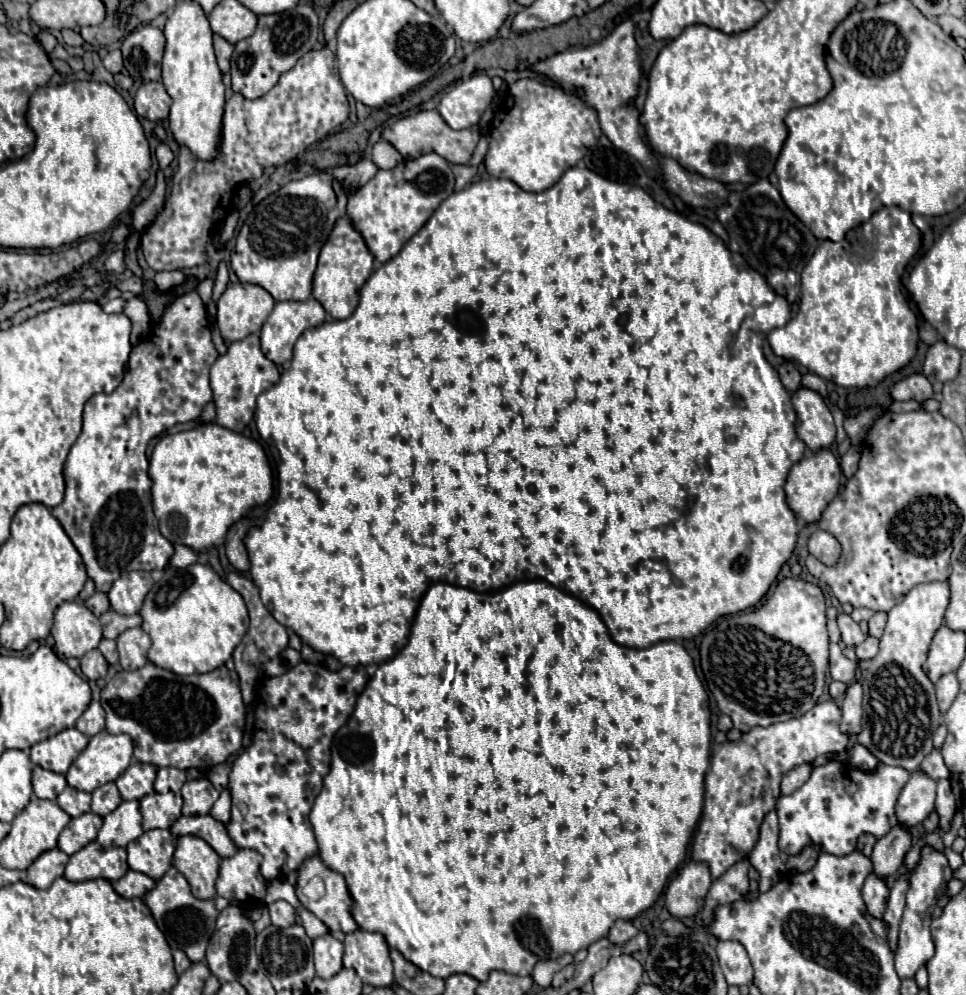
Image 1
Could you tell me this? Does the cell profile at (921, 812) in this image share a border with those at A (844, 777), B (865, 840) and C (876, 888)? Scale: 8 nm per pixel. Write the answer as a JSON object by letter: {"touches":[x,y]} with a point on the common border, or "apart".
{"A":{"touches":[898,797]},"B":"apart","C":"apart"}

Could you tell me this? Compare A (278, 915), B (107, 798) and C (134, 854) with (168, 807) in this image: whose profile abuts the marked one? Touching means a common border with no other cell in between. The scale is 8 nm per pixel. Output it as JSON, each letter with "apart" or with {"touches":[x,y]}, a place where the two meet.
{"A":"apart","B":"apart","C":{"touches":[157,828]}}

